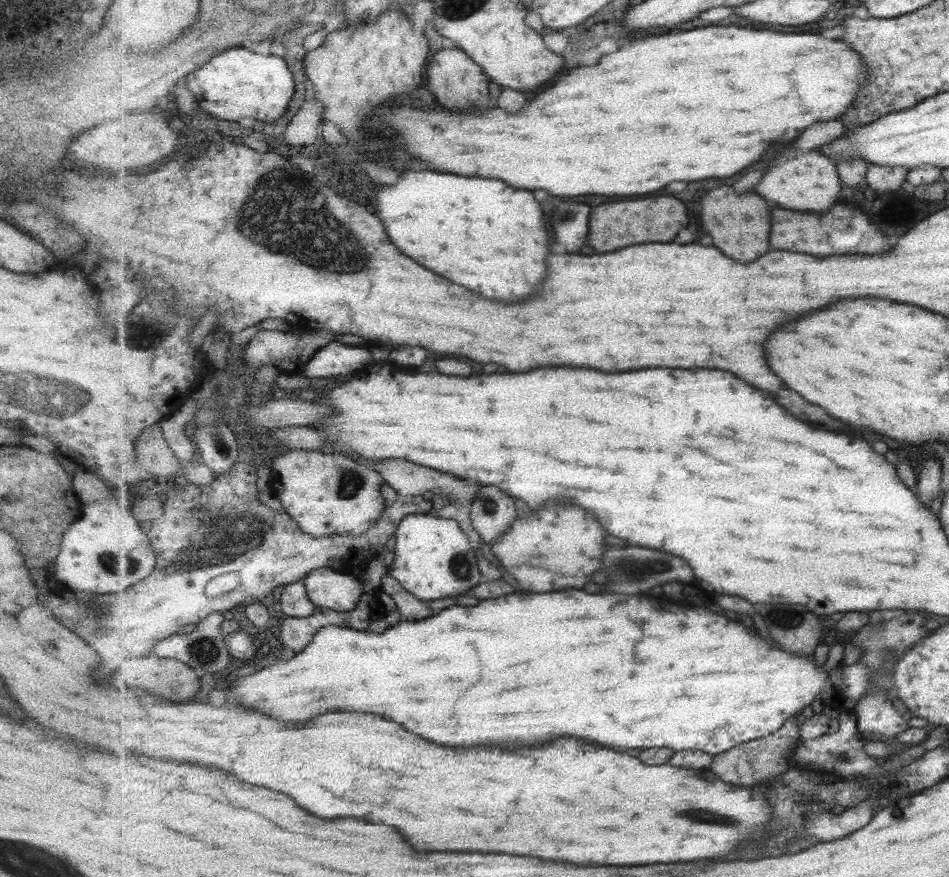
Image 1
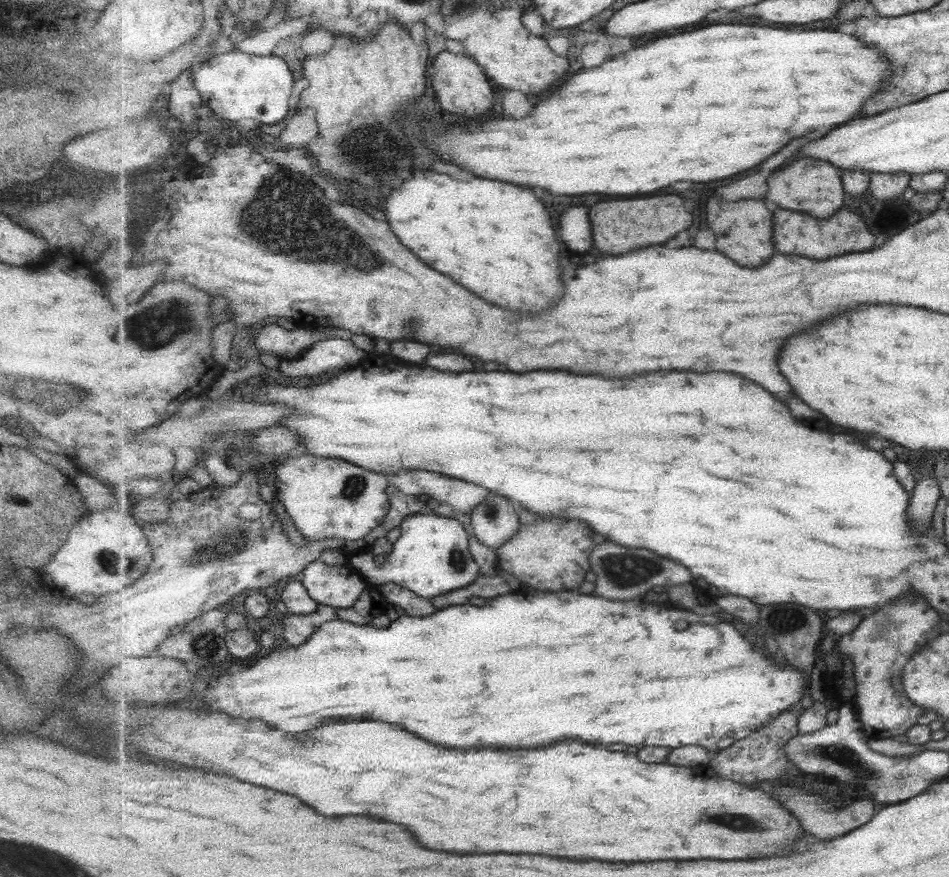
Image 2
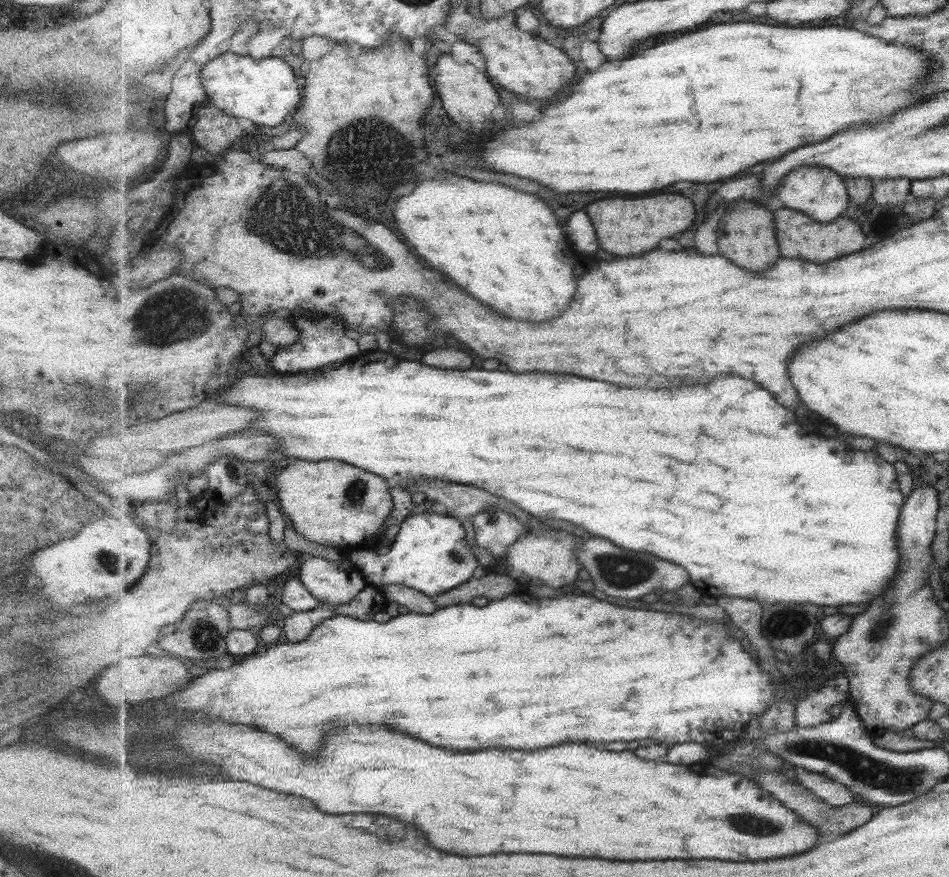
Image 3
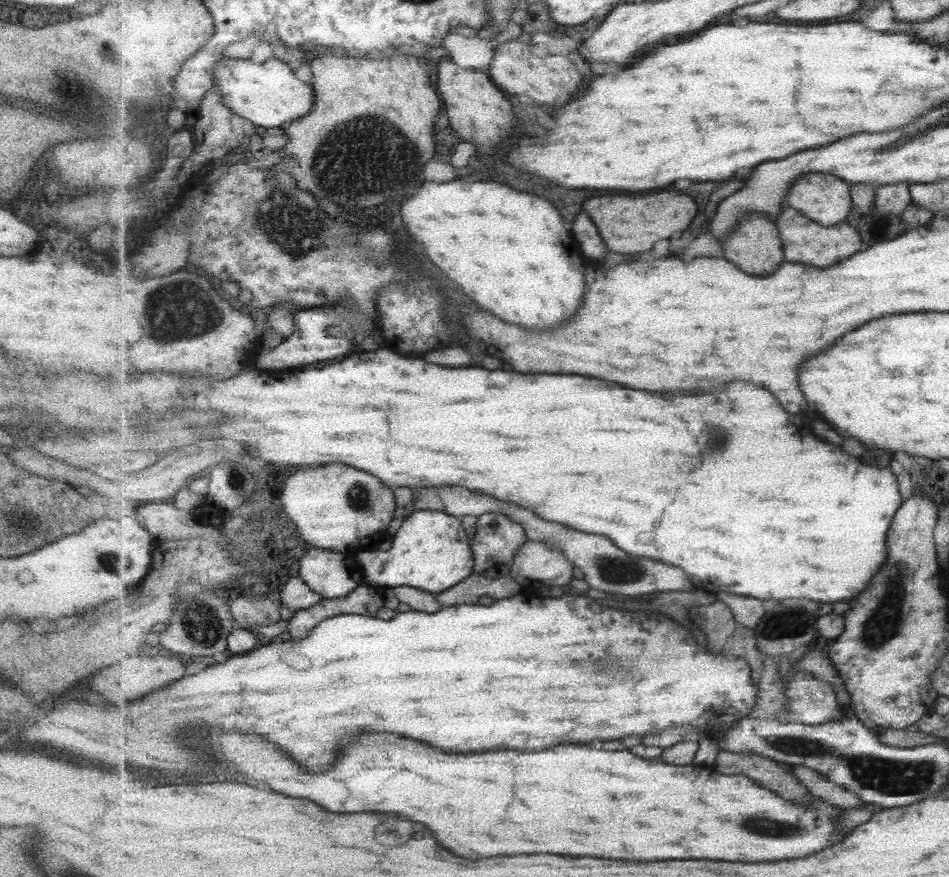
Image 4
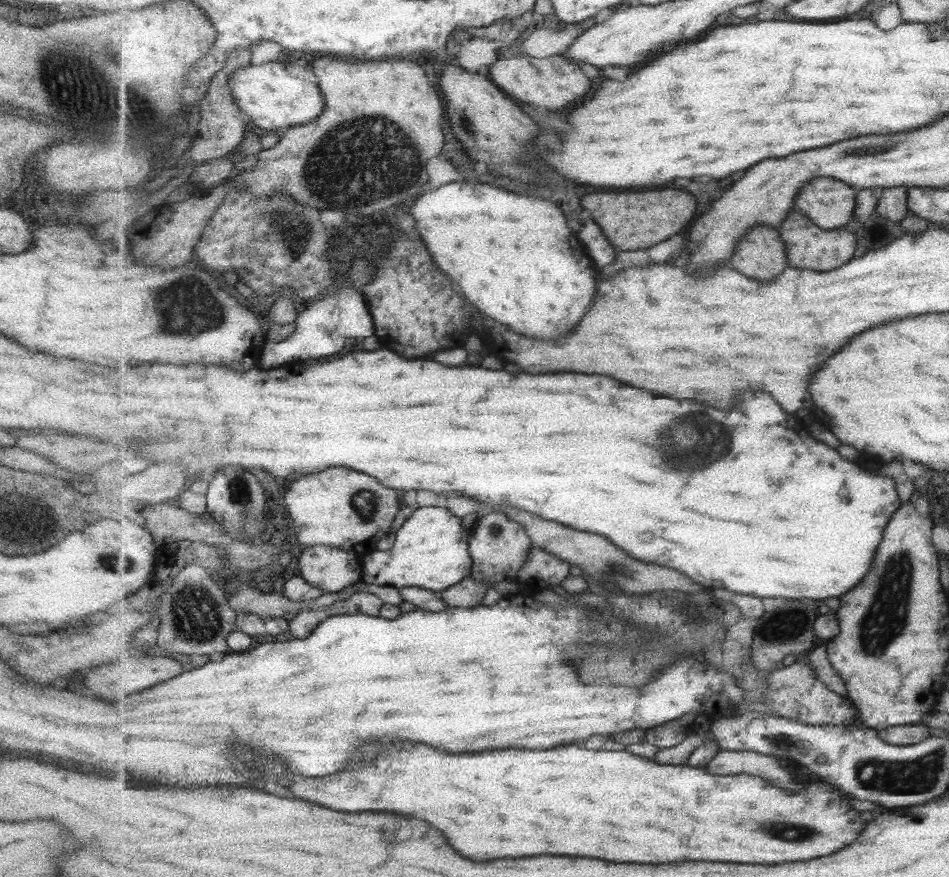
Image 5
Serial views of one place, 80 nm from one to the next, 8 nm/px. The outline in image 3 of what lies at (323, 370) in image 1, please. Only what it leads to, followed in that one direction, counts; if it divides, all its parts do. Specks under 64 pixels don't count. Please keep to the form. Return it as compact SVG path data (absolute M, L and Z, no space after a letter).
M299 316L294 318L295 326L300 331L300 339L292 345L279 347L279 350L267 360L268 366L280 374L299 374L315 372L336 364L345 364L361 354L357 340L347 338L347 325L337 317Z

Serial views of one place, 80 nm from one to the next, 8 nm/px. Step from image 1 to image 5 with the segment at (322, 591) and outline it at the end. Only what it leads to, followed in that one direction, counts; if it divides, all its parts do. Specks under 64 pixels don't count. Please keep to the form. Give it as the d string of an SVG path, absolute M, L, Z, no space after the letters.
M329 545L305 547L301 553L299 572L313 586L321 587L326 593L336 593L357 584L364 577L364 564L359 549L337 548Z

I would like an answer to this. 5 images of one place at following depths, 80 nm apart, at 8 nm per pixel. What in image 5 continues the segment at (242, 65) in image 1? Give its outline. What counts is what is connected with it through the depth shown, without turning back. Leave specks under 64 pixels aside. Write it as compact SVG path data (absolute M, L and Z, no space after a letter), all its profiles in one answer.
M279 62L240 68L232 76L232 91L239 108L265 130L282 132L293 126L309 124L326 109L326 96L317 81L295 77L285 70L285 64Z

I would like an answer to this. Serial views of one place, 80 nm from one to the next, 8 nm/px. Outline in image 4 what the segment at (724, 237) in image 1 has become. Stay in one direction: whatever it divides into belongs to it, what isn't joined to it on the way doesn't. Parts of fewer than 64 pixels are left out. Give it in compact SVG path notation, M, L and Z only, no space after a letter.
M761 212L744 216L744 220L725 242L725 252L727 252L727 258L733 264L741 266L741 270L745 270L747 274L769 276L769 274L775 274L785 262L783 242L781 242L777 224L771 222L767 214L761 214Z

